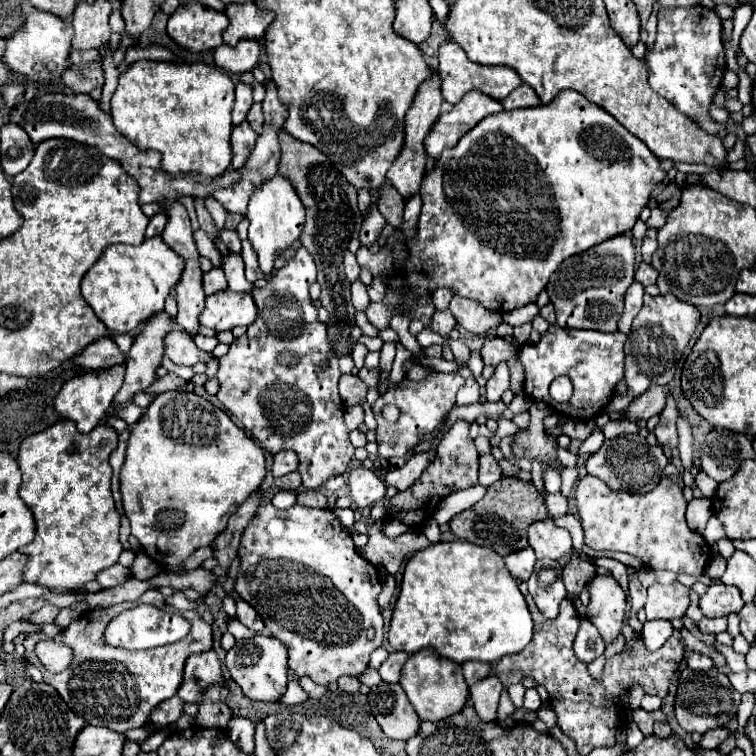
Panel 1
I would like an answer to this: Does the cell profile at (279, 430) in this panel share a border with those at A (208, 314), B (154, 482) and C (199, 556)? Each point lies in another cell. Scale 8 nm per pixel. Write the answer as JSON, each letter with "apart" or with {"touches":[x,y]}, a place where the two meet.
{"A":{"touches":[256,310]},"B":{"touches":[241,428]},"C":"apart"}

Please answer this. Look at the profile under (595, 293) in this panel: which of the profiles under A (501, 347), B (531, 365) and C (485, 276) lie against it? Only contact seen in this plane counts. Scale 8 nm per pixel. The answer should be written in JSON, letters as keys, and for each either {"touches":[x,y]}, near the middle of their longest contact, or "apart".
{"A":"apart","B":{"touches":[585,329]},"C":{"touches":[582,252]}}

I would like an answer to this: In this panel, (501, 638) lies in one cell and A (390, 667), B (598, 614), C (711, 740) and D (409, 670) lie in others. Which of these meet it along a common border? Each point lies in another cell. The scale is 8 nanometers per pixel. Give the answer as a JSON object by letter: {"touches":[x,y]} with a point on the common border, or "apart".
{"A":{"touches":[403,651]},"B":"apart","C":"apart","D":{"touches":[438,655]}}

